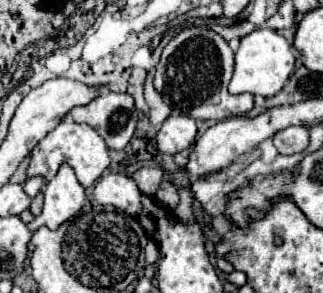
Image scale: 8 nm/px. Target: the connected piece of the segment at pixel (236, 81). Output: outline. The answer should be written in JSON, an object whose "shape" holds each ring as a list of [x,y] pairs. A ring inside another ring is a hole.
{"shape":[[[255,29],[253,33],[241,39],[241,45],[235,53],[235,73],[229,83],[229,93],[233,95],[251,93],[261,97],[273,97],[287,83],[289,75],[293,73],[293,67],[295,67],[295,57],[287,39],[275,33],[273,29]]]}

